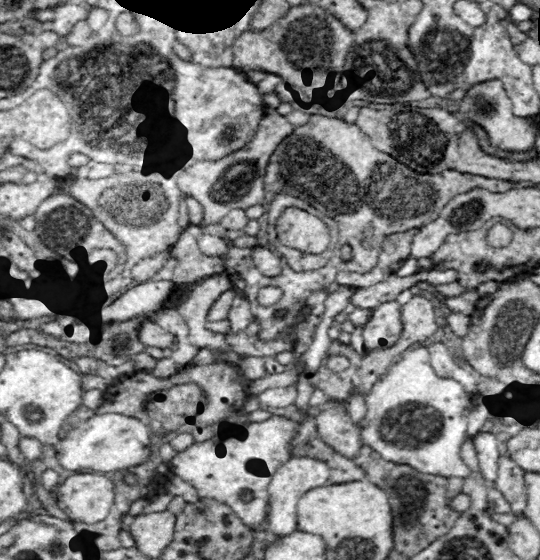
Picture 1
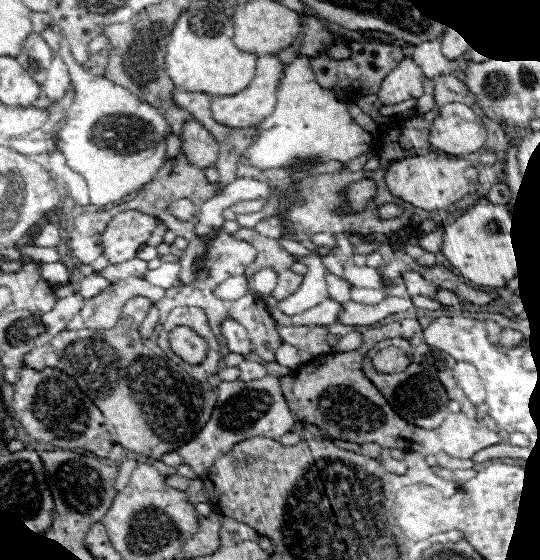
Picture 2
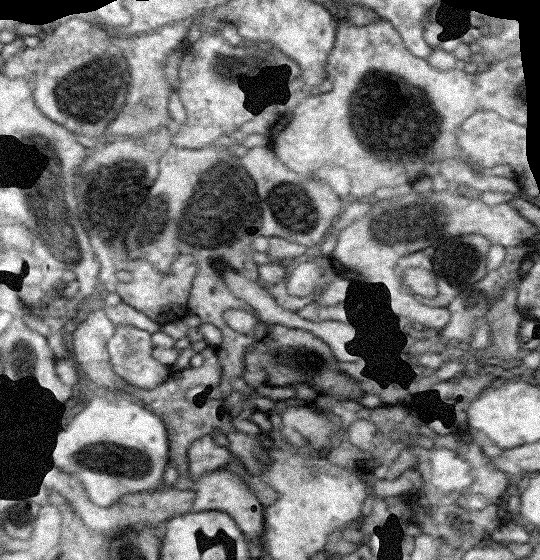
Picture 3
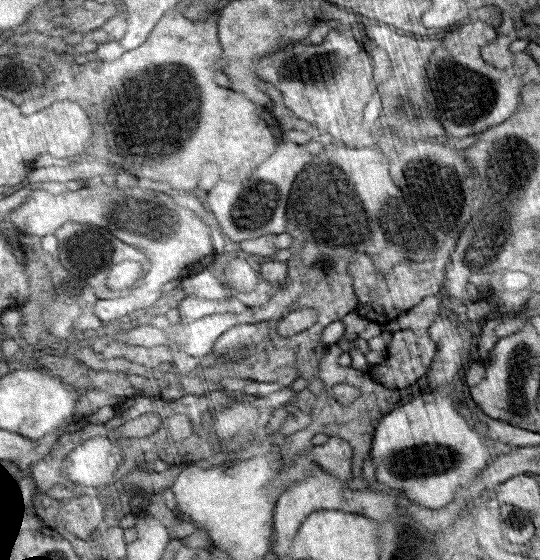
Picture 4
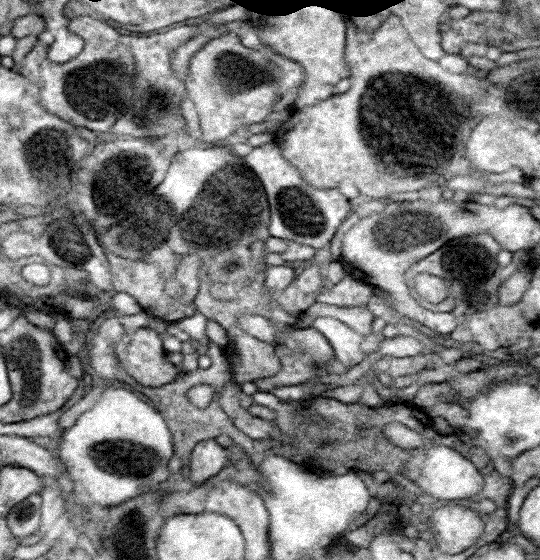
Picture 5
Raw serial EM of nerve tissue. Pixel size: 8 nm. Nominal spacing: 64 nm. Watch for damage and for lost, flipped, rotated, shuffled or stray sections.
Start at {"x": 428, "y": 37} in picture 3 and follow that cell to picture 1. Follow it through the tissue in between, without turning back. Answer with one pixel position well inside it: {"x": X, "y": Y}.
{"x": 66, "y": 18}

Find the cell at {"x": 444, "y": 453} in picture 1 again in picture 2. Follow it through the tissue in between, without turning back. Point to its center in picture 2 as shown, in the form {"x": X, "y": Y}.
{"x": 116, "y": 141}

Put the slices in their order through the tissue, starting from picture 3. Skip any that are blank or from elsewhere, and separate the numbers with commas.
3, 4, 5, 2, 1

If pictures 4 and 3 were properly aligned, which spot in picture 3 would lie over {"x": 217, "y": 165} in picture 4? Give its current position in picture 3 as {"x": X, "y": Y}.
{"x": 331, "y": 171}

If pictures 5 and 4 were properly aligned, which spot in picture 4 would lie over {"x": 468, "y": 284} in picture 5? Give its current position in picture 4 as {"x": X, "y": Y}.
{"x": 84, "y": 271}

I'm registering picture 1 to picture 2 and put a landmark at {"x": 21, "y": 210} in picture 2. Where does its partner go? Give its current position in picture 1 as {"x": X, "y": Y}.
{"x": 495, "y": 328}

